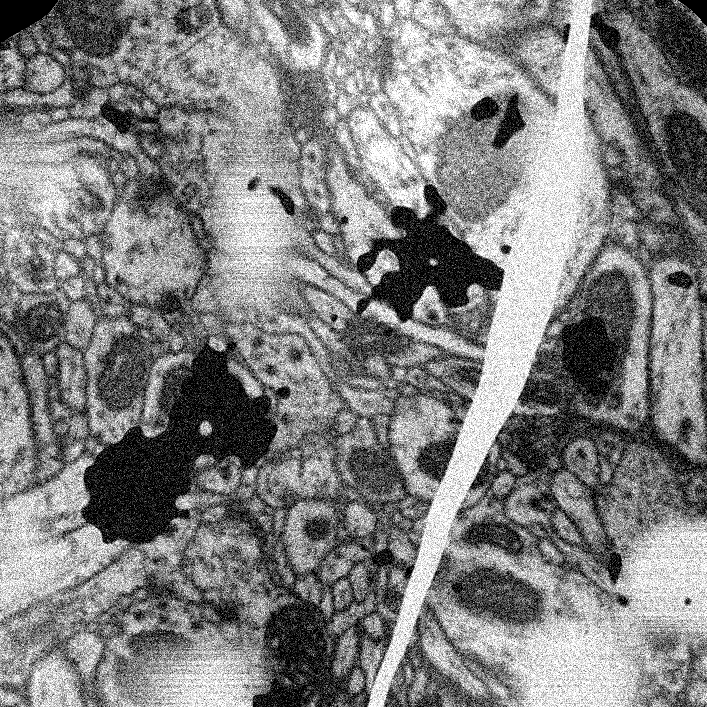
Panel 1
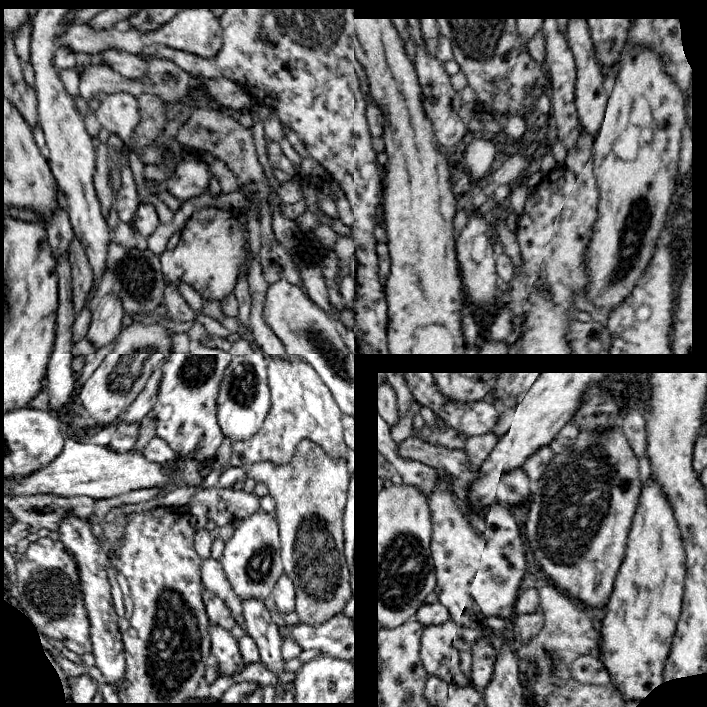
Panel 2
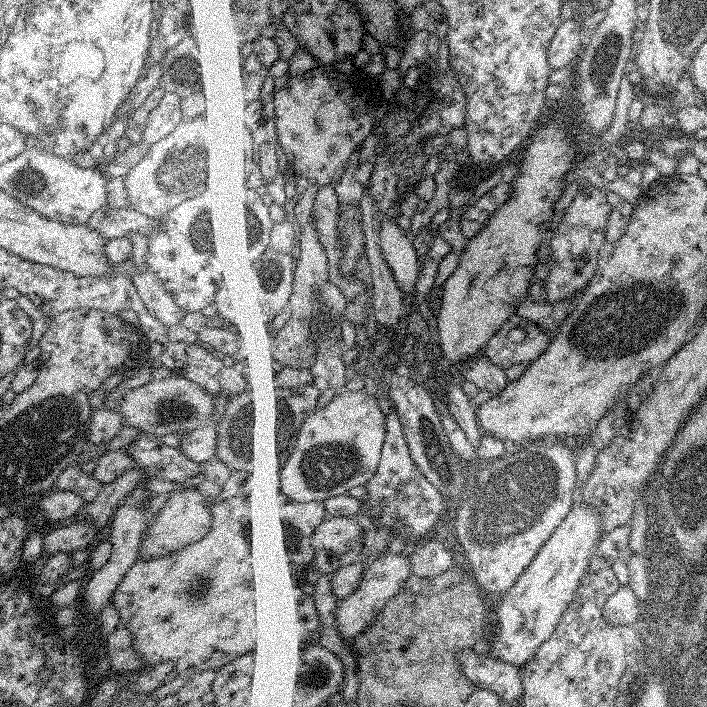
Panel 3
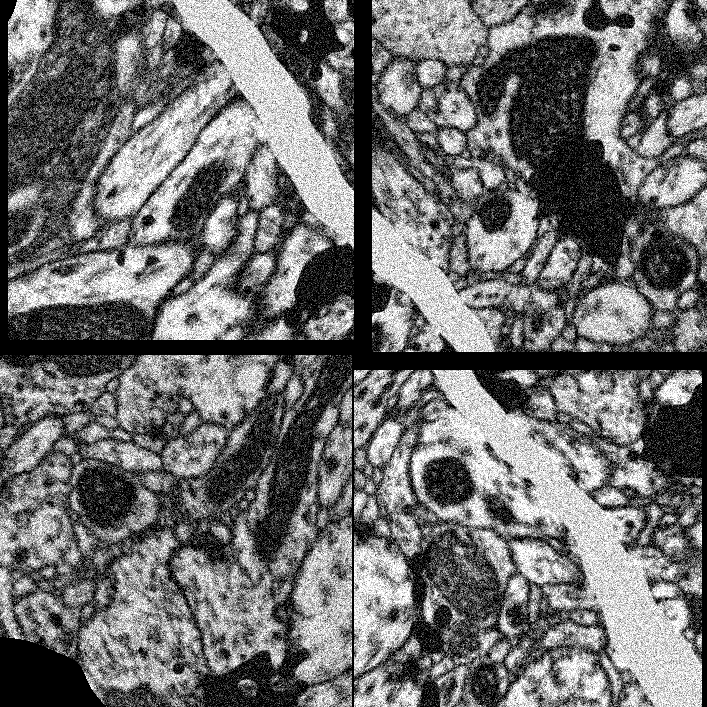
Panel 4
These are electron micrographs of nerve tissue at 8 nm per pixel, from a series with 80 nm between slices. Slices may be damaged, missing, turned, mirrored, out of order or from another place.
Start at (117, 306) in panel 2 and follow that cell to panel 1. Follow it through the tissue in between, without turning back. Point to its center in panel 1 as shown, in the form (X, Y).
(72, 380)

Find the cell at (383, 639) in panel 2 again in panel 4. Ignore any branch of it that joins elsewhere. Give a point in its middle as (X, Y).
(552, 98)

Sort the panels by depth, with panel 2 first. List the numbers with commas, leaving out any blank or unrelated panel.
2, 3, 1, 4

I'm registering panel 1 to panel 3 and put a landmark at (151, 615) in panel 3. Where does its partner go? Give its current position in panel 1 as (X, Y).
(498, 632)

